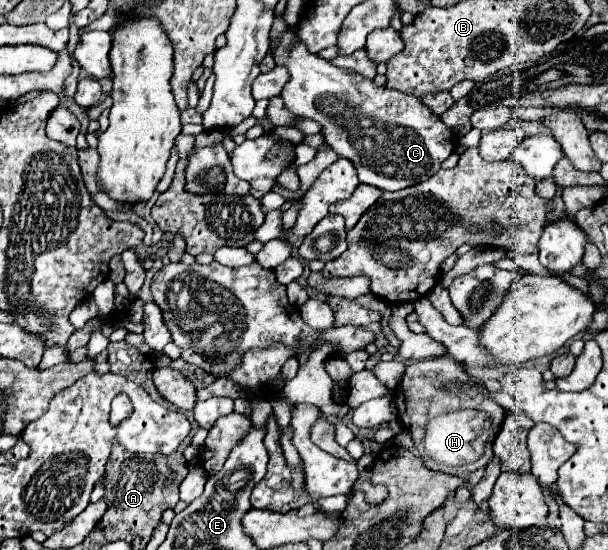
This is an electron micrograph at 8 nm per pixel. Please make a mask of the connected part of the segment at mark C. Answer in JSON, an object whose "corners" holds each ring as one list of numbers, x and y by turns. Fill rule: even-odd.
{"corners":[[287,30,281,36,279,46,273,50,273,56,275,56,275,62,283,64,291,74,287,86,281,92,281,98,285,100,287,110,291,110,293,114,301,118,311,118,319,122,325,130,325,142,341,158,347,158,353,162,353,166,357,168,359,180,363,184,369,184,381,190,403,190,407,186,415,186,419,182,429,180,433,174,437,174,441,168,441,162,449,158,449,154,455,150,455,134,451,132,451,128,447,128,439,116,435,116,427,106,423,106,419,98,403,94,399,90,377,86,373,80,357,72,337,68,331,62,321,60,319,56,311,54,305,48,305,44,299,38,295,38,291,30]]}

